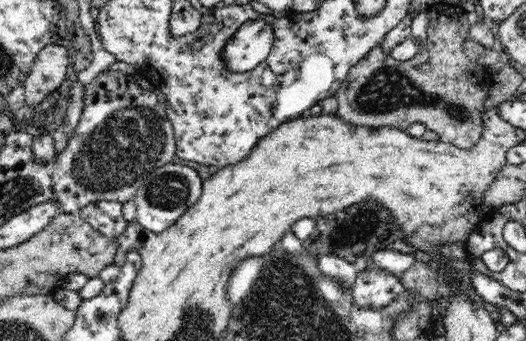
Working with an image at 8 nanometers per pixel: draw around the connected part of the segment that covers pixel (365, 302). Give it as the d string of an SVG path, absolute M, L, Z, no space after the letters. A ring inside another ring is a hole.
M368 269L358 274L353 297L362 309L391 305L405 292L401 278L384 269Z

